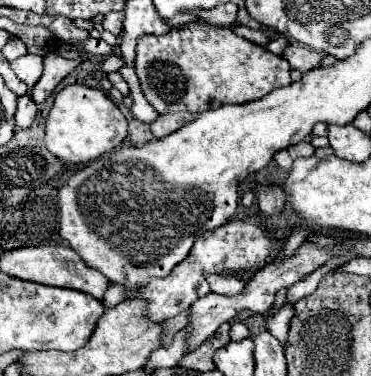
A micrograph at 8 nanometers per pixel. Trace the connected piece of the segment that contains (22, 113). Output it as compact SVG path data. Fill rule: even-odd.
M28 94L20 96L18 98L18 108L16 108L16 126L18 128L28 128L36 116L38 108L36 104L32 102L32 98Z

